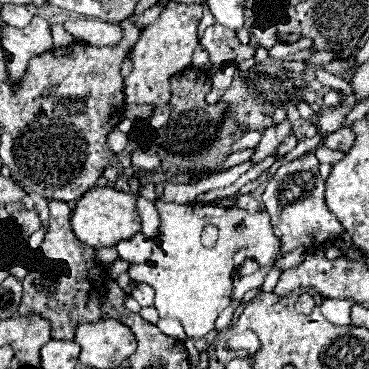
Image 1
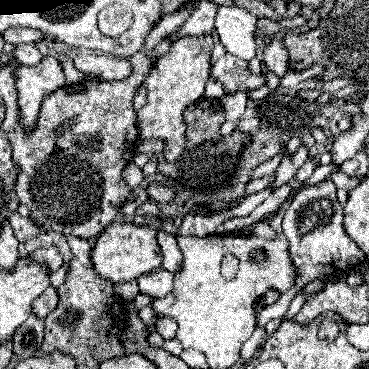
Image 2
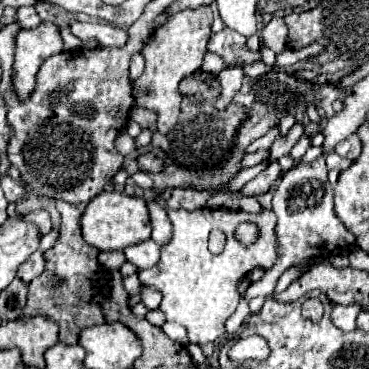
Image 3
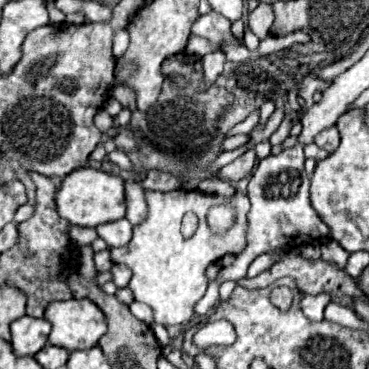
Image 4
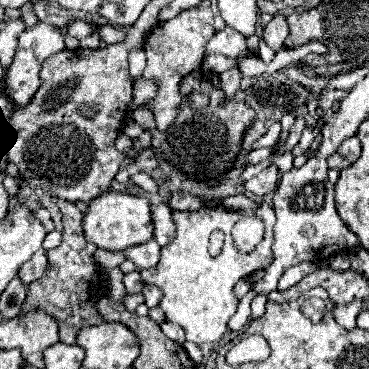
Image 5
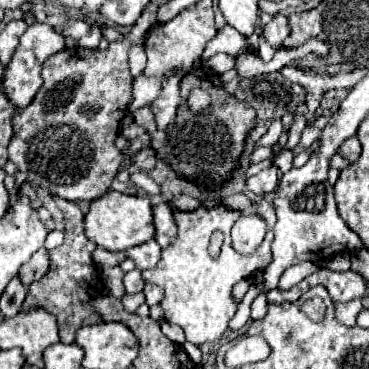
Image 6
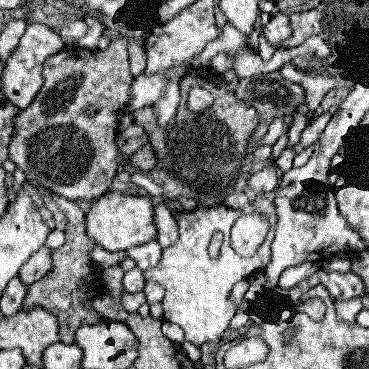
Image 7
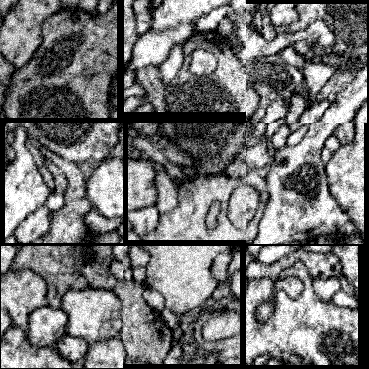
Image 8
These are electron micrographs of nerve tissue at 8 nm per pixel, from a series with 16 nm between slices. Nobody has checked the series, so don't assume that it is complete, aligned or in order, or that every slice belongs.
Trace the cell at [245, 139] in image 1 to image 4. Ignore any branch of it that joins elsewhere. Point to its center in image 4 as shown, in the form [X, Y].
[242, 129]

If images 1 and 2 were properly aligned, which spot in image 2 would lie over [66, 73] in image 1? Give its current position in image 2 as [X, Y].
[80, 110]

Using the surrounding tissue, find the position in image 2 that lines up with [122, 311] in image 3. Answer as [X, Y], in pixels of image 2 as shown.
[139, 342]

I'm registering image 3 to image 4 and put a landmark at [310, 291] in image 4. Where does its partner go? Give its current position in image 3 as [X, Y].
[341, 301]

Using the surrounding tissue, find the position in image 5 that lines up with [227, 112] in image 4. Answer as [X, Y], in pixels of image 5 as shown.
[247, 127]

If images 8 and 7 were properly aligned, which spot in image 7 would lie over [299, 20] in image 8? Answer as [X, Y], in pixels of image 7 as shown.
[295, 35]

